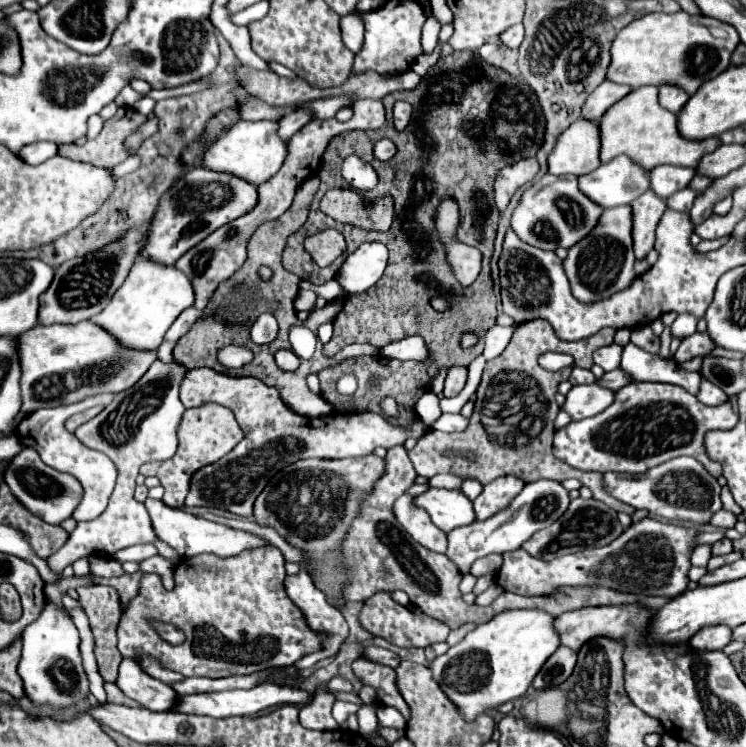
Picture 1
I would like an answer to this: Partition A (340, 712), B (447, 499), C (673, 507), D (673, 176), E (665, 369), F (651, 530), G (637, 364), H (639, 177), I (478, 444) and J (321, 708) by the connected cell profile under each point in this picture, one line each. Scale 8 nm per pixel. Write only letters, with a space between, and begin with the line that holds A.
A
B
C
D
E G
F
H
I
J

